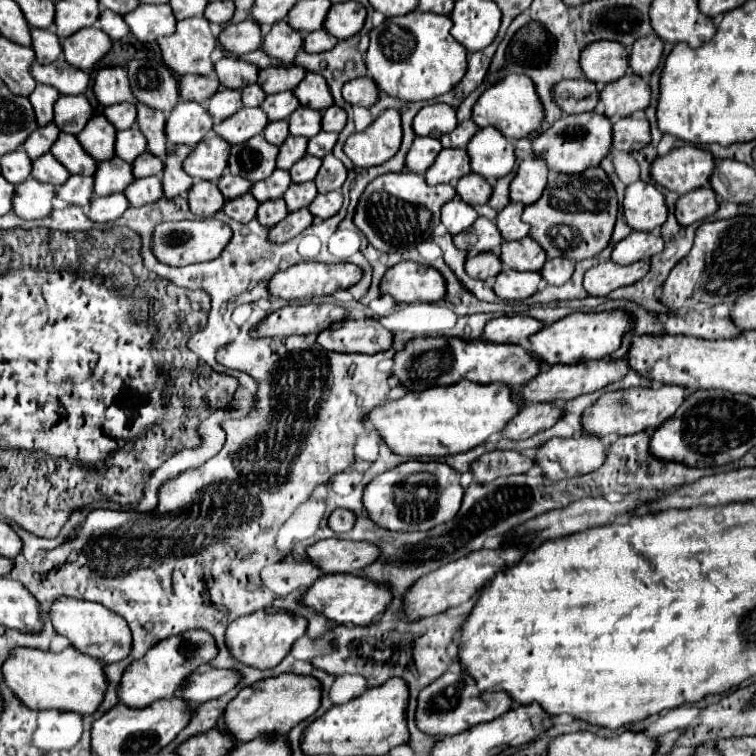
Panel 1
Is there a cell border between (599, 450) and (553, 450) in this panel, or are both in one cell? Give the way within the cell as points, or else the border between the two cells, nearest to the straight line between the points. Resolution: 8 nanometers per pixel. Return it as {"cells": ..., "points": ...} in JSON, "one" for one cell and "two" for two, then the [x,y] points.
{"cells":"one","points":[[565,454]]}

